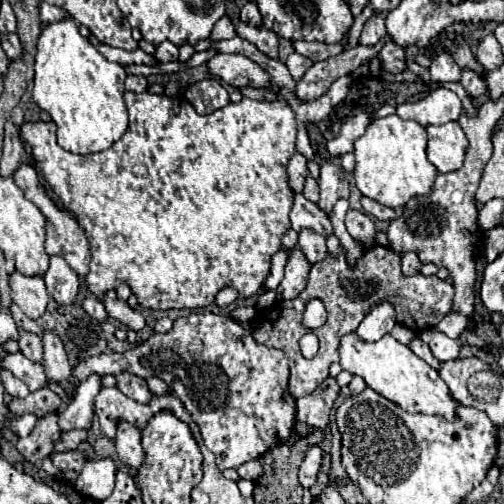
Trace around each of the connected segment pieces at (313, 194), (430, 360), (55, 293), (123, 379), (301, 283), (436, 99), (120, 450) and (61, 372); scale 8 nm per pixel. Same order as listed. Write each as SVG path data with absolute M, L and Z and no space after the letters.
M309 176L305 180L305 190L303 190L303 196L309 200L309 202L319 202L319 186L317 186L317 180L313 176Z
M417 336L409 342L409 348L411 348L419 358L423 358L431 368L435 368L435 370L437 370L437 366L441 366L441 362L439 362L437 358L433 358L433 354L431 354L429 346L425 346L425 342L421 342Z
M51 256L49 270L45 272L45 284L47 292L55 298L59 304L73 304L75 296L79 292L79 276L69 268L65 258Z
M121 372L115 378L117 378L117 388L125 396L129 396L129 398L133 398L137 402L149 402L151 392L149 392L149 388L147 388L143 378L137 378L135 374L129 374L129 372Z
M293 248L289 254L287 268L285 268L285 278L277 288L279 298L281 300L297 298L307 286L309 270L311 270L311 262L307 260L307 256L303 252L297 252L297 248Z
M435 90L427 98L397 106L397 116L403 120L417 120L421 126L445 124L459 120L461 100L451 90Z
M121 420L117 426L115 448L123 464L131 468L139 468L143 462L143 448L141 448L141 432L137 426Z
M43 330L43 348L45 348L45 374L51 380L57 380L69 396L73 396L73 386L69 386L69 374L71 374L71 364L65 354L65 346L61 338L53 330Z

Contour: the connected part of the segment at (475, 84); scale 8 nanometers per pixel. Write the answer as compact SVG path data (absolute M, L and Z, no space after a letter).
M467 68L463 70L461 84L463 84L463 88L467 90L467 94L469 94L469 96L473 96L473 98L477 98L477 96L481 96L481 94L485 94L485 92L487 92L485 78L483 78L481 74L473 72L473 70L467 70Z

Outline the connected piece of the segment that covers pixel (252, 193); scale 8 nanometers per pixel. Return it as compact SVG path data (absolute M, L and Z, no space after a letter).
M147 90L141 94L125 92L125 106L129 110L129 130L123 134L121 140L117 140L109 150L97 152L97 154L85 154L75 156L67 150L63 150L57 144L57 126L55 122L25 122L21 126L23 140L31 146L33 158L37 162L37 168L41 176L47 180L47 184L55 190L55 194L61 198L63 206L73 212L79 226L85 230L91 246L91 272L85 276L87 286L95 296L103 298L107 290L115 290L121 282L127 282L131 286L131 292L139 298L139 304L143 308L151 310L169 310L169 308L201 308L215 302L215 296L221 288L233 286L237 288L239 296L247 298L261 290L265 278L269 276L271 256L281 248L281 236L285 230L291 228L289 222L289 210L293 204L293 192L287 186L287 162L295 154L295 136L297 136L297 122L293 124L293 110L283 100L251 100L243 98L241 102L233 104L229 102L225 108L215 110L213 114L199 116L193 106L183 98L171 98L171 96L155 96Z

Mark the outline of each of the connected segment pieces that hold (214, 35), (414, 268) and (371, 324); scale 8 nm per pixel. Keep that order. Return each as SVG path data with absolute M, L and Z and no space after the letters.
M223 16L217 24L215 24L215 28L213 28L213 32L211 32L211 40L213 42L217 42L217 40L229 40L229 38L235 38L235 28L233 28L233 24L231 24L231 20L227 18L227 16Z
M405 252L401 256L401 266L403 266L405 276L413 276L413 274L417 274L421 270L423 264L421 264L421 260L419 260L419 256L415 252Z
M383 302L379 306L375 306L359 324L359 328L355 330L359 334L361 340L365 342L375 342L381 340L385 334L389 334L393 330L393 326L397 324L395 320L395 308L391 302Z

